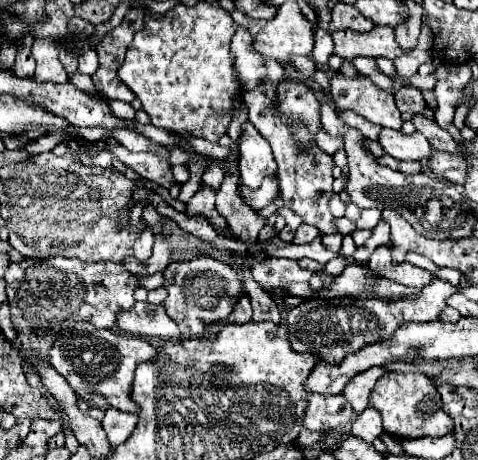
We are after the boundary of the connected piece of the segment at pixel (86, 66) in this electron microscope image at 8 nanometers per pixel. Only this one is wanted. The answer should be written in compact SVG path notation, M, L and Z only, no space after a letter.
M89 50L89 52L85 52L85 54L79 56L79 68L77 68L77 70L79 70L81 74L93 76L95 70L97 70L97 66L99 66L99 62L97 62L95 50Z

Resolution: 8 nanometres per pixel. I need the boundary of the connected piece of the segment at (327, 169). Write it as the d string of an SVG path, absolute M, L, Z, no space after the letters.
M239 28L231 40L231 52L235 54L235 70L239 72L241 94L249 110L249 122L263 134L263 138L267 138L273 148L282 199L285 205L293 208L303 218L303 222L315 224L321 234L337 234L335 218L327 206L333 196L333 158L317 146L311 146L311 150L295 150L295 136L291 134L291 128L287 126L287 122L283 122L283 118L275 114L275 86L283 82L285 70L273 58L255 54L255 50L251 50L251 40L251 34L245 28Z

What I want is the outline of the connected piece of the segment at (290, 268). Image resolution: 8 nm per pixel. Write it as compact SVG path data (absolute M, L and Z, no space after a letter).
M253 258L249 260L255 280L265 290L281 290L283 286L289 286L293 282L309 282L309 278L315 274L313 270L301 268L295 260L287 258L271 258L265 262L257 262Z

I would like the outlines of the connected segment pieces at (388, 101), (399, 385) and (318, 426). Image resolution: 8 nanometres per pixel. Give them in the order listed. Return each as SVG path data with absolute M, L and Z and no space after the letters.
M335 72L331 94L337 108L349 108L383 128L401 130L403 120L393 96L385 90L379 90L369 78L363 76L359 80L349 80L343 74Z
M387 372L375 384L371 392L371 406L375 406L383 416L383 428L389 434L403 438L421 436L445 436L453 432L453 420L443 412L439 394L425 374L419 372Z
M311 394L311 398L307 398L303 426L309 430L335 430L337 426L347 426L353 420L353 416L355 410L351 410L343 394Z

